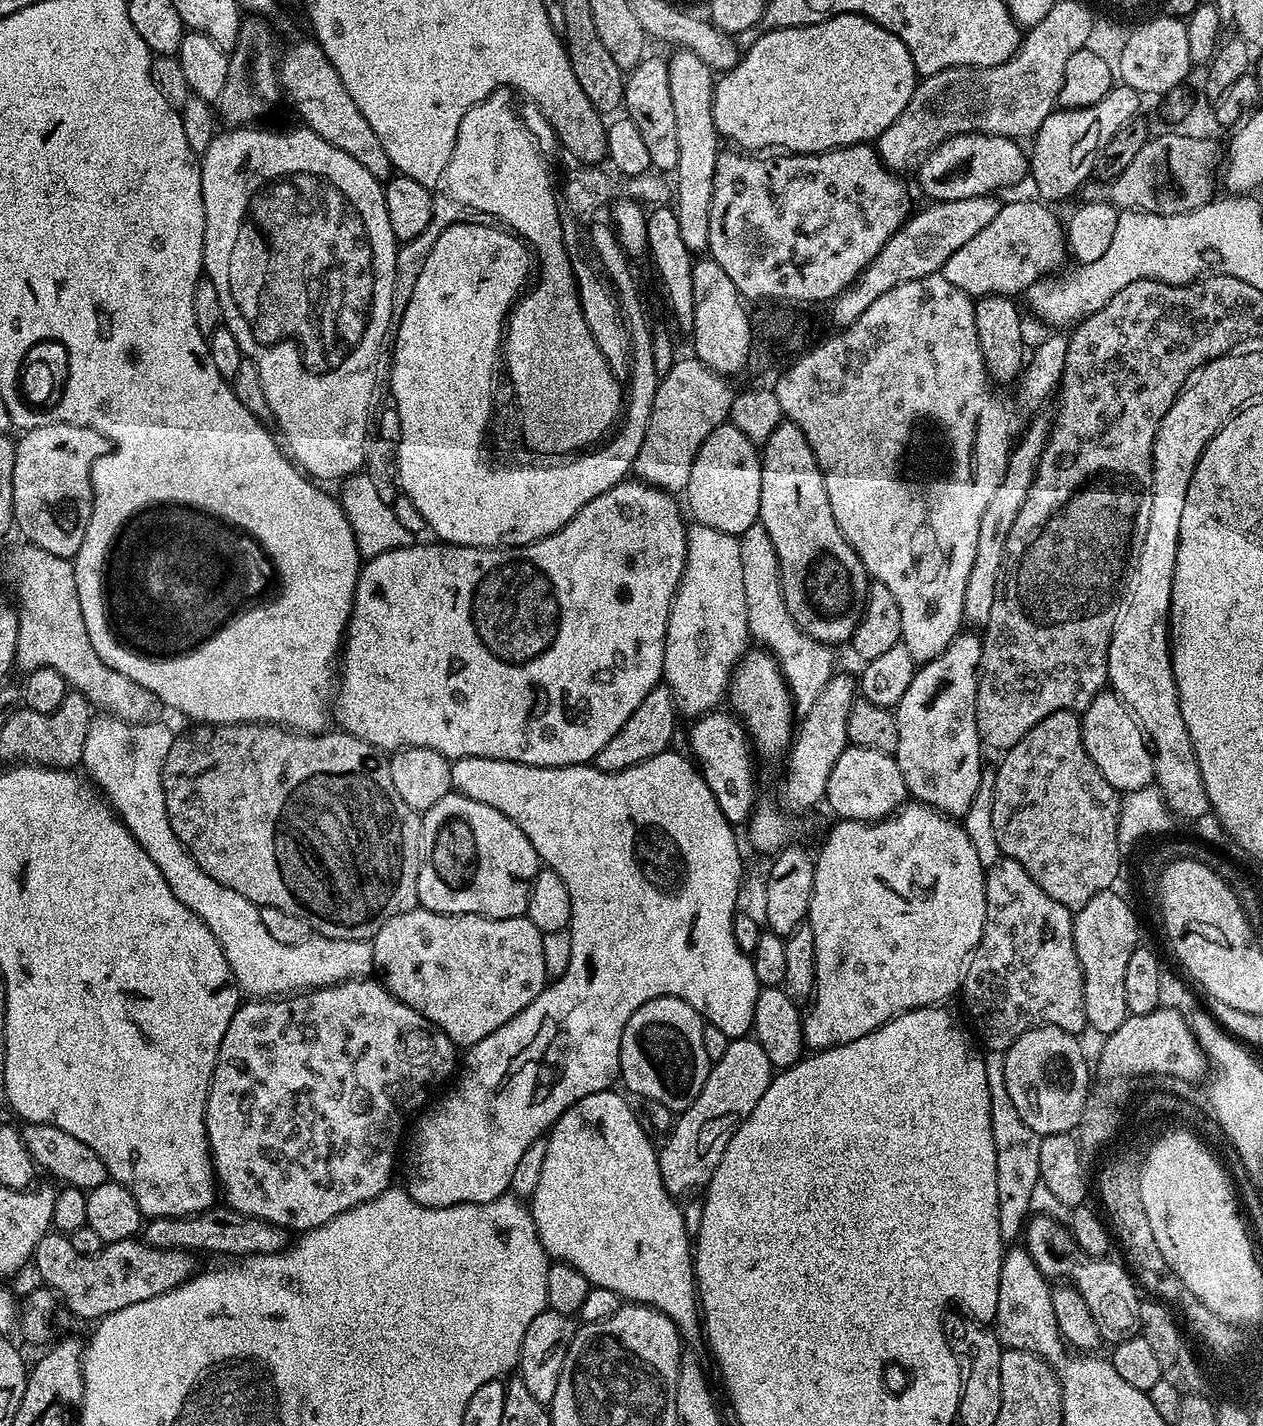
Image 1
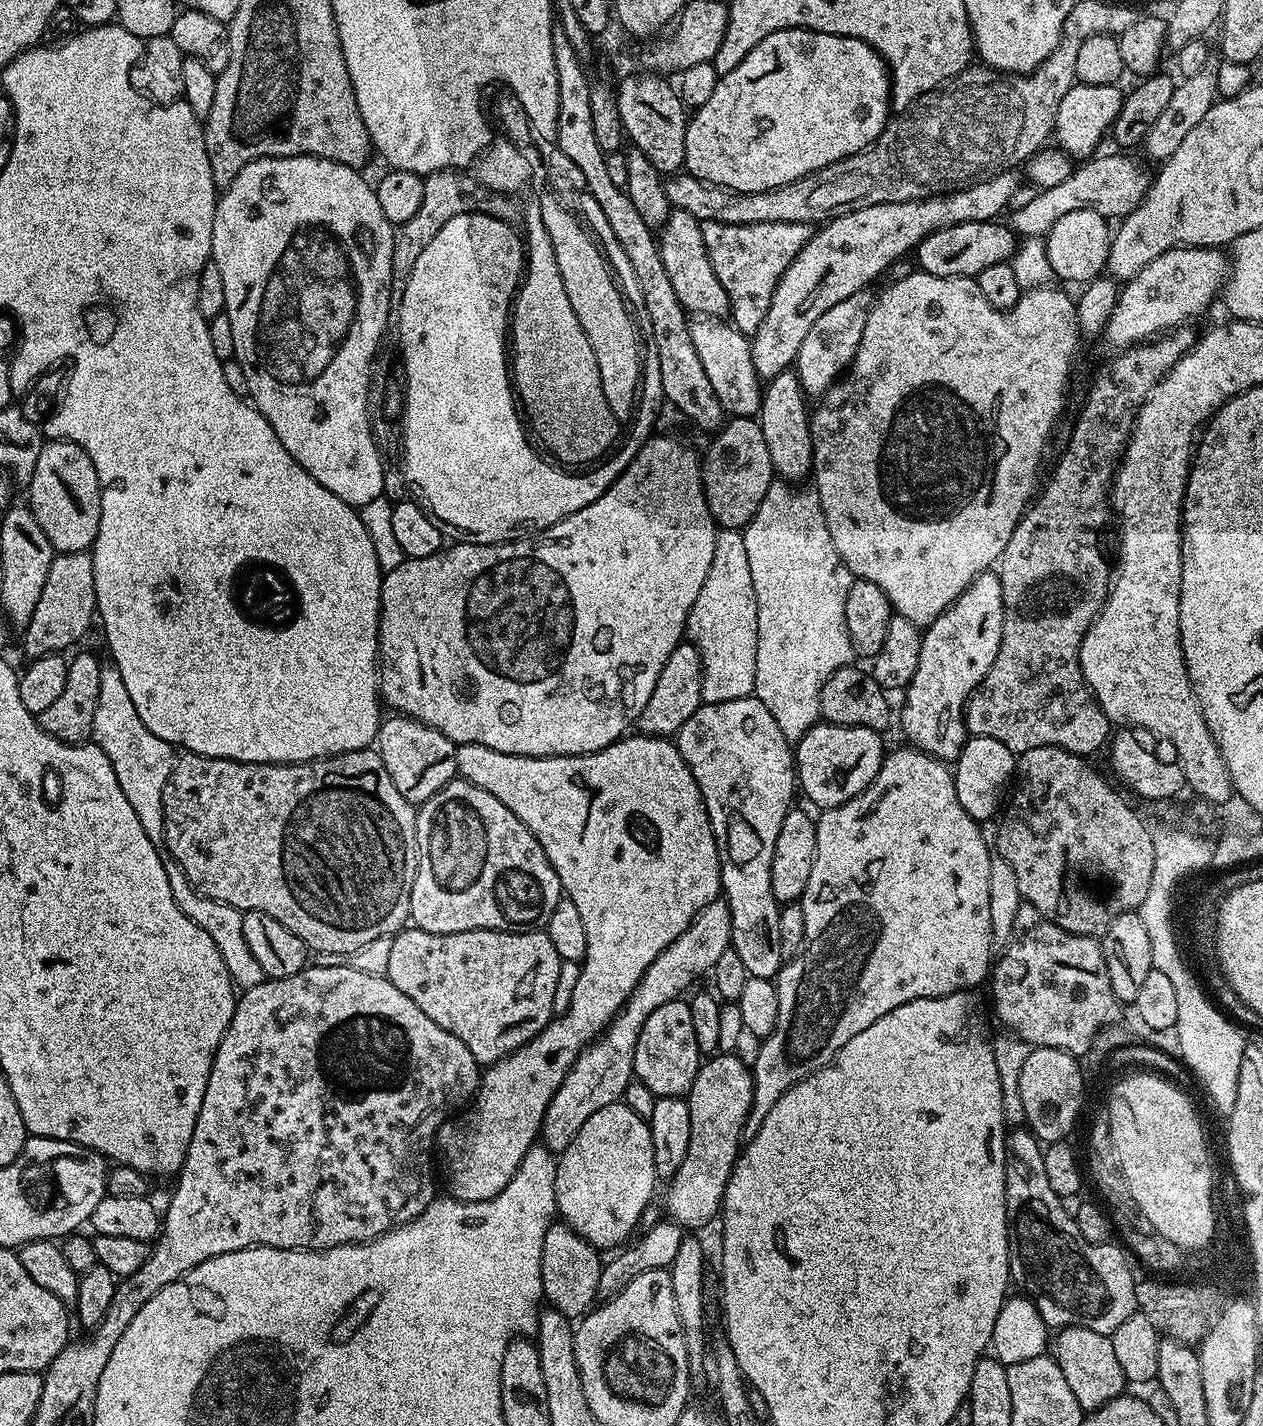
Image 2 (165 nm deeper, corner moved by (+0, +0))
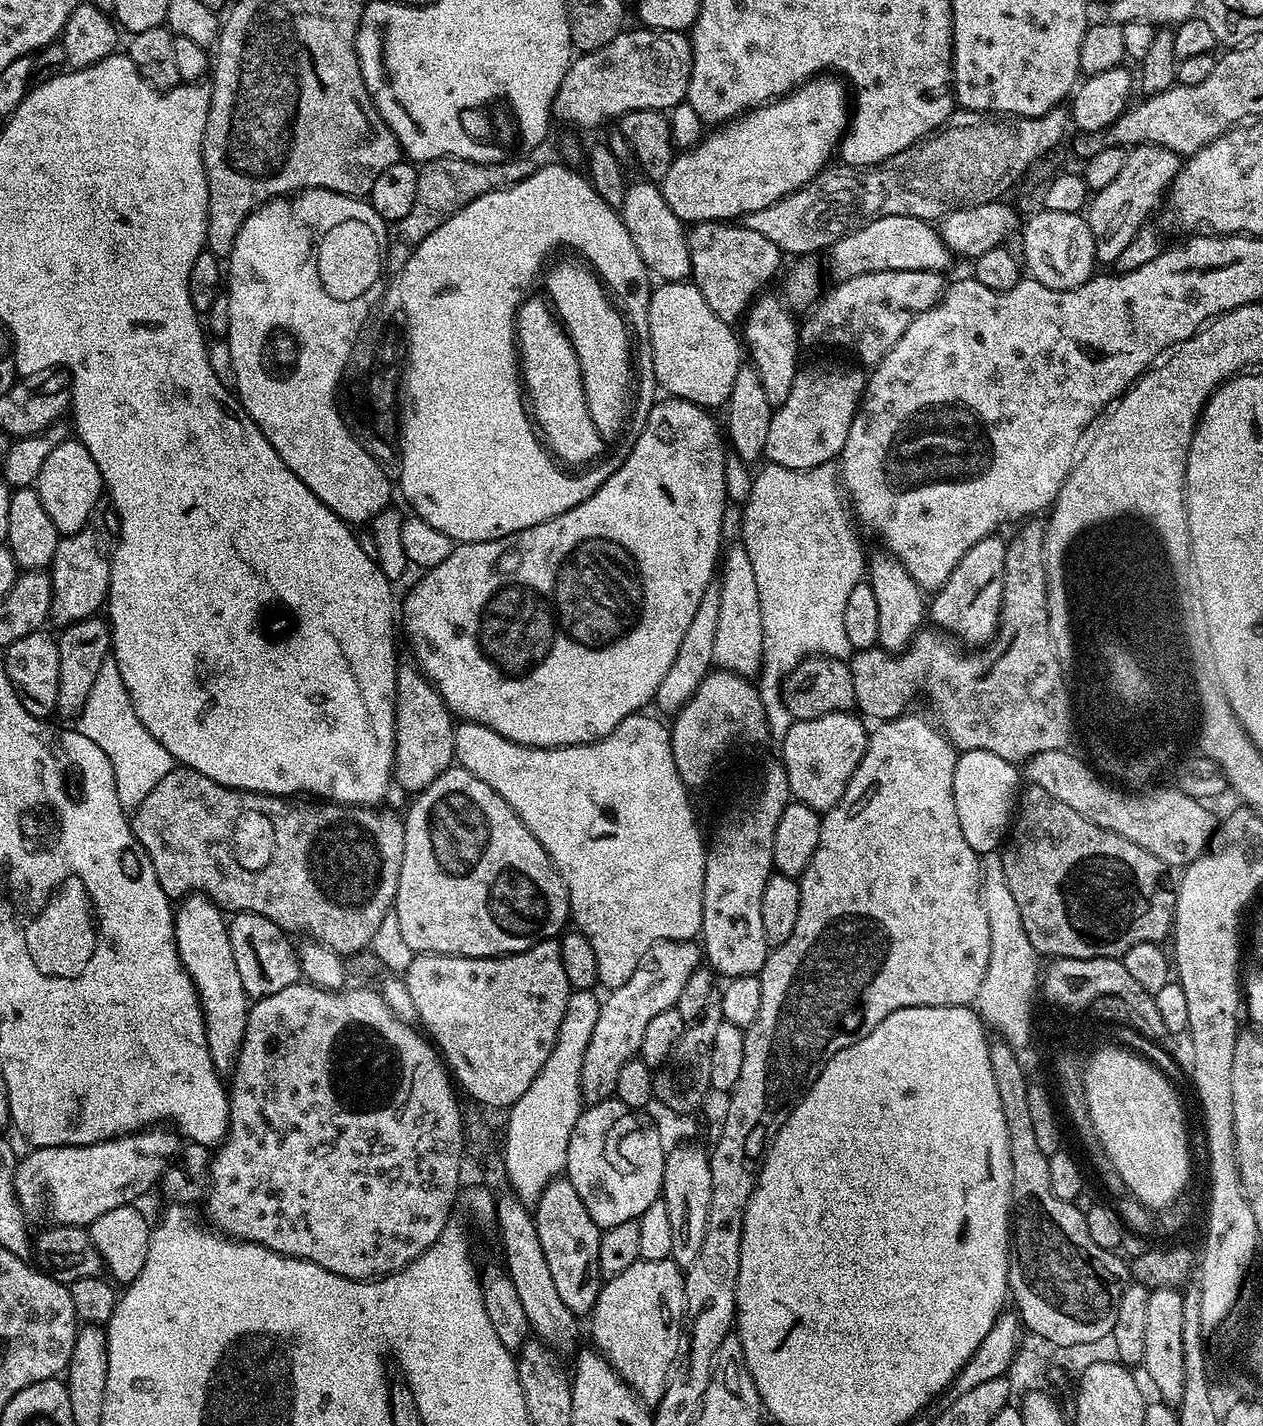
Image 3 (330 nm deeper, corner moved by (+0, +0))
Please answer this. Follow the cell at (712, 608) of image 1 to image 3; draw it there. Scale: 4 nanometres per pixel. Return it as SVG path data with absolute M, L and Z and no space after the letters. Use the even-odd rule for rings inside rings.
M735 542L723 549L722 575L718 585L721 606L718 607L718 628L714 639L714 660L717 669L733 672L745 678L759 677L762 669L762 606L758 602L758 586L750 554L746 554L743 543Z

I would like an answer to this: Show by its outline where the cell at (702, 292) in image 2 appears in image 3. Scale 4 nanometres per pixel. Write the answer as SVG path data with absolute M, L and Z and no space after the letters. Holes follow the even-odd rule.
M629 183L626 190L626 202L618 209L620 217L624 219L624 231L630 234L630 238L634 238L636 253L640 255L642 262L646 262L648 271L653 277L661 276L659 279L664 282L687 281L691 277L692 266L685 221L680 220L678 214L674 214L674 210L670 210L670 206L666 206L666 198L660 193L659 187L655 183L643 183Z

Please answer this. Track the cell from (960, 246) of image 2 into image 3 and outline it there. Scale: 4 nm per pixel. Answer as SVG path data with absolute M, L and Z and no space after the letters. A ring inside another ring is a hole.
M883 216L870 220L837 240L827 256L828 268L836 275L837 281L882 270L930 270L947 273L948 263L954 260L953 253L949 252L939 231L929 221L913 216Z

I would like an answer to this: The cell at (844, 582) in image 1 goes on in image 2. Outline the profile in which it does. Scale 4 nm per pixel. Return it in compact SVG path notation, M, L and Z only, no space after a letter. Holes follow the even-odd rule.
M789 370L778 374L772 380L767 381L762 388L758 423L762 438L770 452L770 462L775 475L784 482L800 482L796 480L808 480L812 470L812 425L810 423L810 404L806 399L803 386L795 371Z

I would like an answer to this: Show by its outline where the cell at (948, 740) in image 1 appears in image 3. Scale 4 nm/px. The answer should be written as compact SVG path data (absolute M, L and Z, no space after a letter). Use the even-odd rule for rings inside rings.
M993 534L982 538L980 542L974 542L974 546L970 546L970 550L966 550L966 554L962 554L962 562L958 562L958 566L954 566L954 574L950 574L950 578L946 578L944 585L934 593L930 600L930 620L939 631L951 634L964 646L984 646L991 641L1000 624L1007 549L1005 537Z

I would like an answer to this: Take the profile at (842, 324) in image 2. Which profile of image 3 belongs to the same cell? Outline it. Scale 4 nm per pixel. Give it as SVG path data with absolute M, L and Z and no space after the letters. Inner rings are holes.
M834 362L805 366L797 371L786 402L779 405L778 420L771 424L770 438L767 439L764 451L769 463L786 466L787 469L813 469L814 466L831 463L839 457L867 384L865 371L858 366L852 368Z

